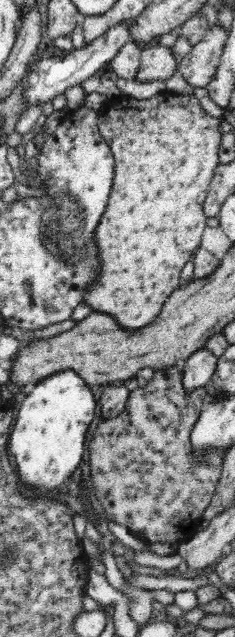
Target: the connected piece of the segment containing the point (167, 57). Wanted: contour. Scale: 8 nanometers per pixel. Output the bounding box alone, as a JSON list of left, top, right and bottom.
[135,43,178,83]

